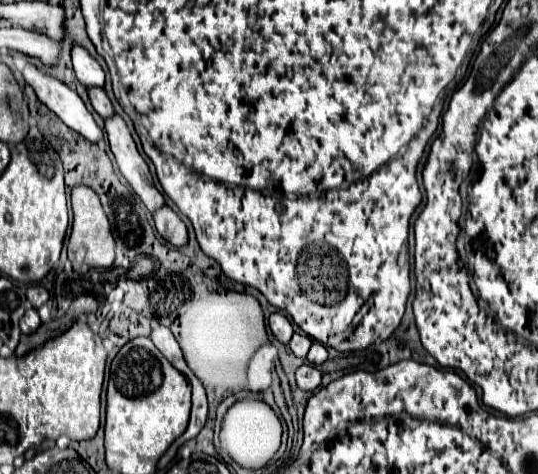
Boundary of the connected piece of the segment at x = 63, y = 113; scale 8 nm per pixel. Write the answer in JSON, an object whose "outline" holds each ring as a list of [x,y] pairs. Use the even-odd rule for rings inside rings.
{"outline":[[[28,64],[24,72],[26,82],[36,90],[42,104],[46,104],[68,128],[76,130],[90,142],[102,140],[102,130],[94,122],[92,114],[80,100],[80,96],[54,76],[42,74],[36,66]]]}

